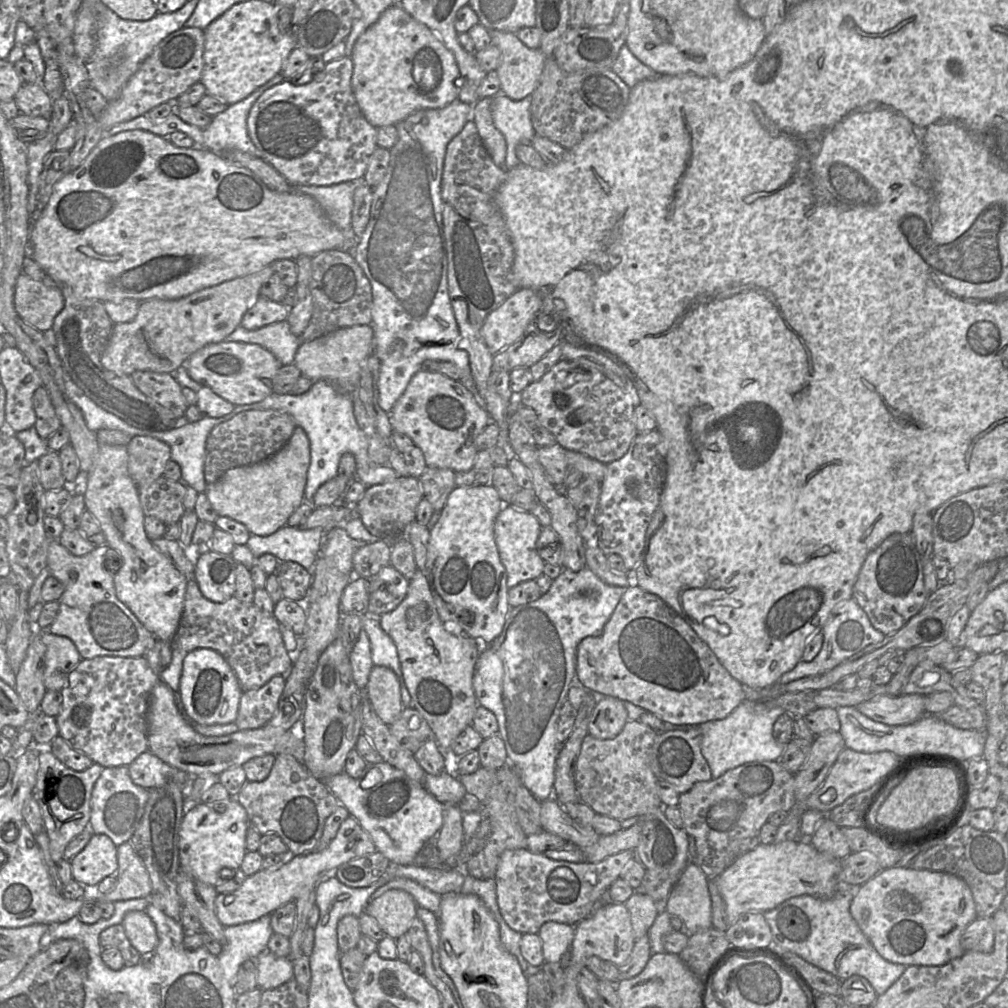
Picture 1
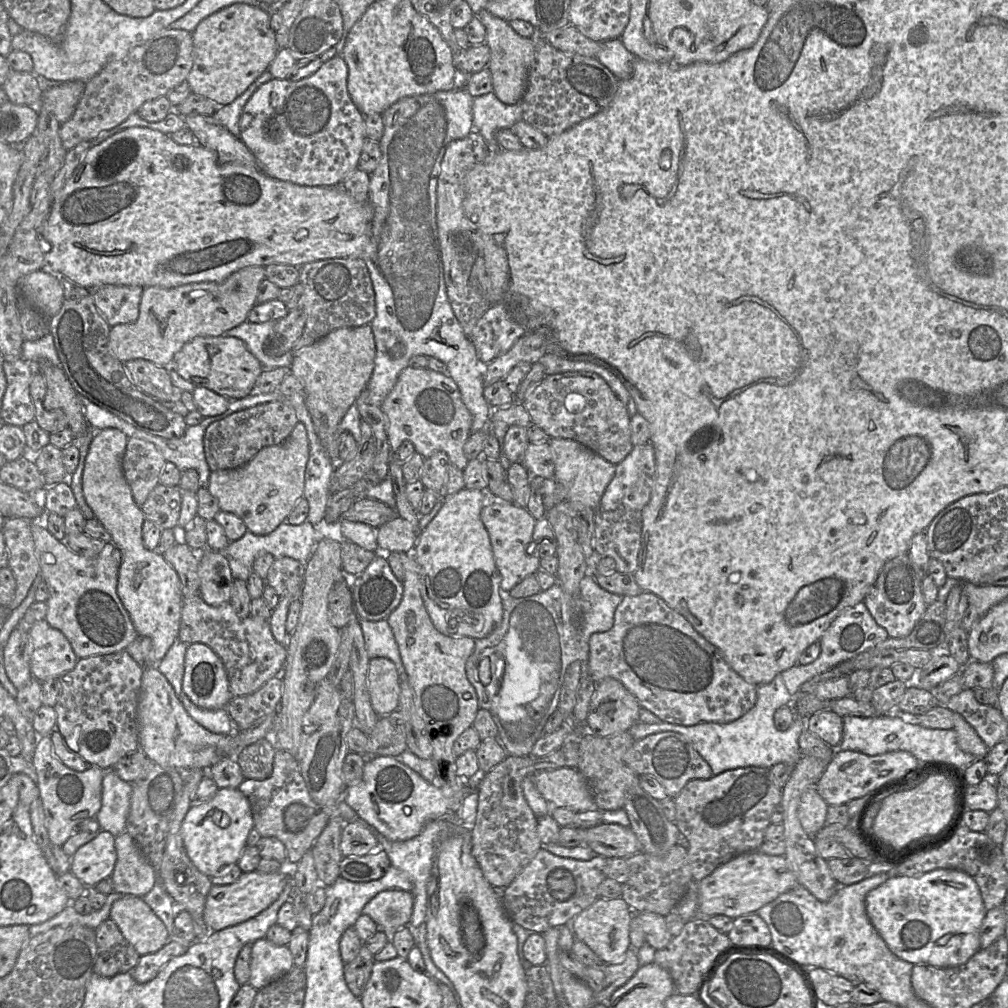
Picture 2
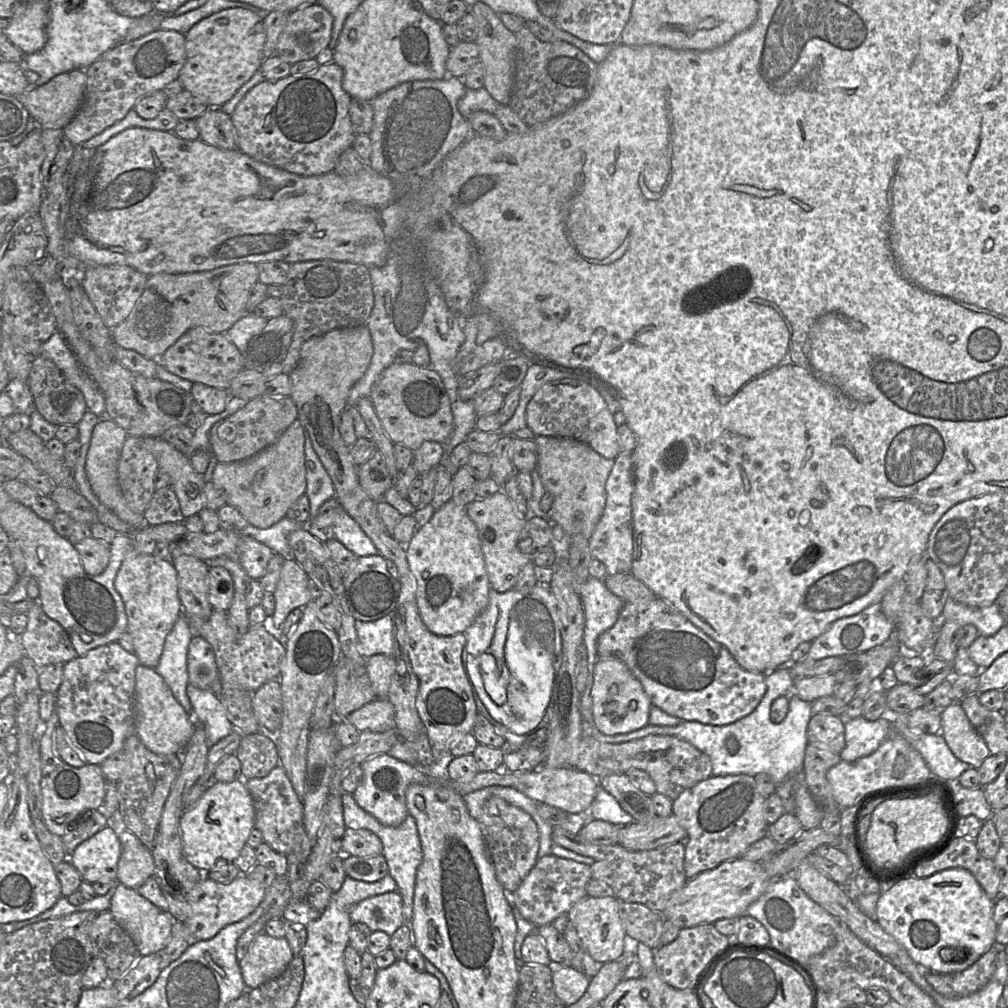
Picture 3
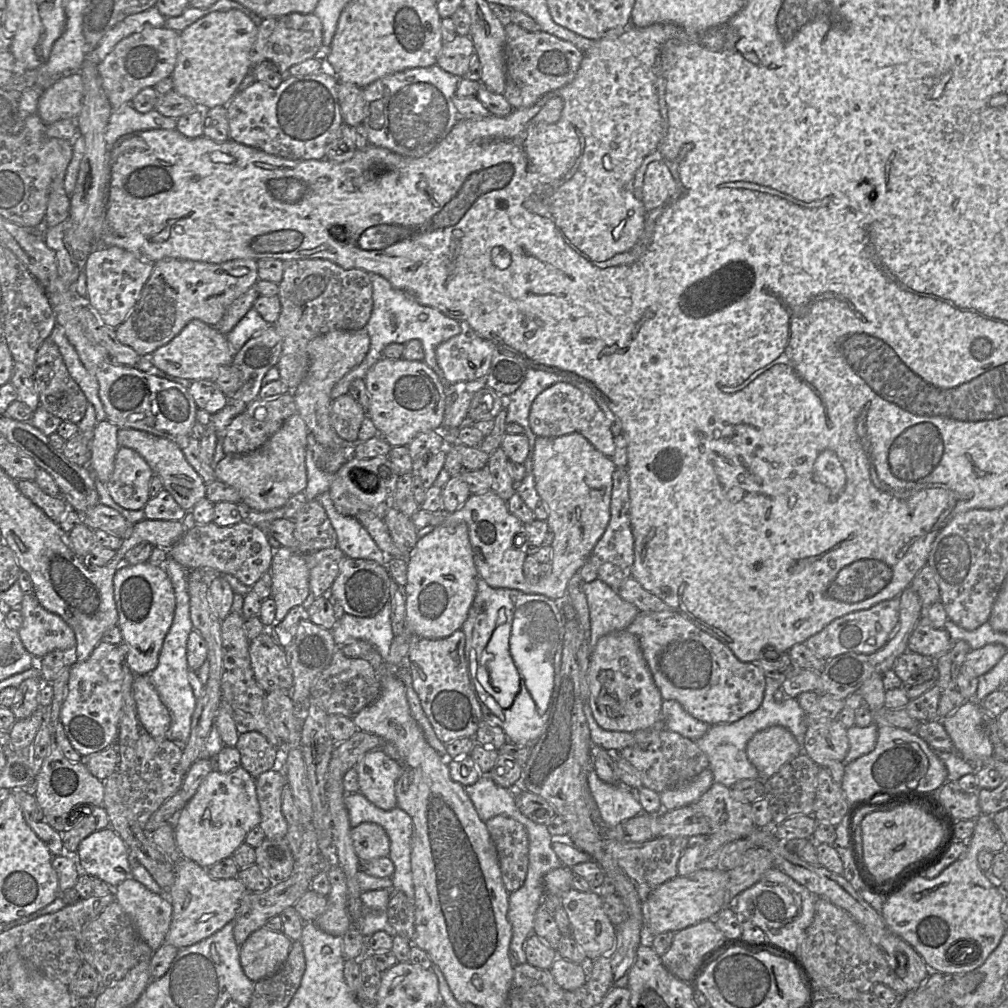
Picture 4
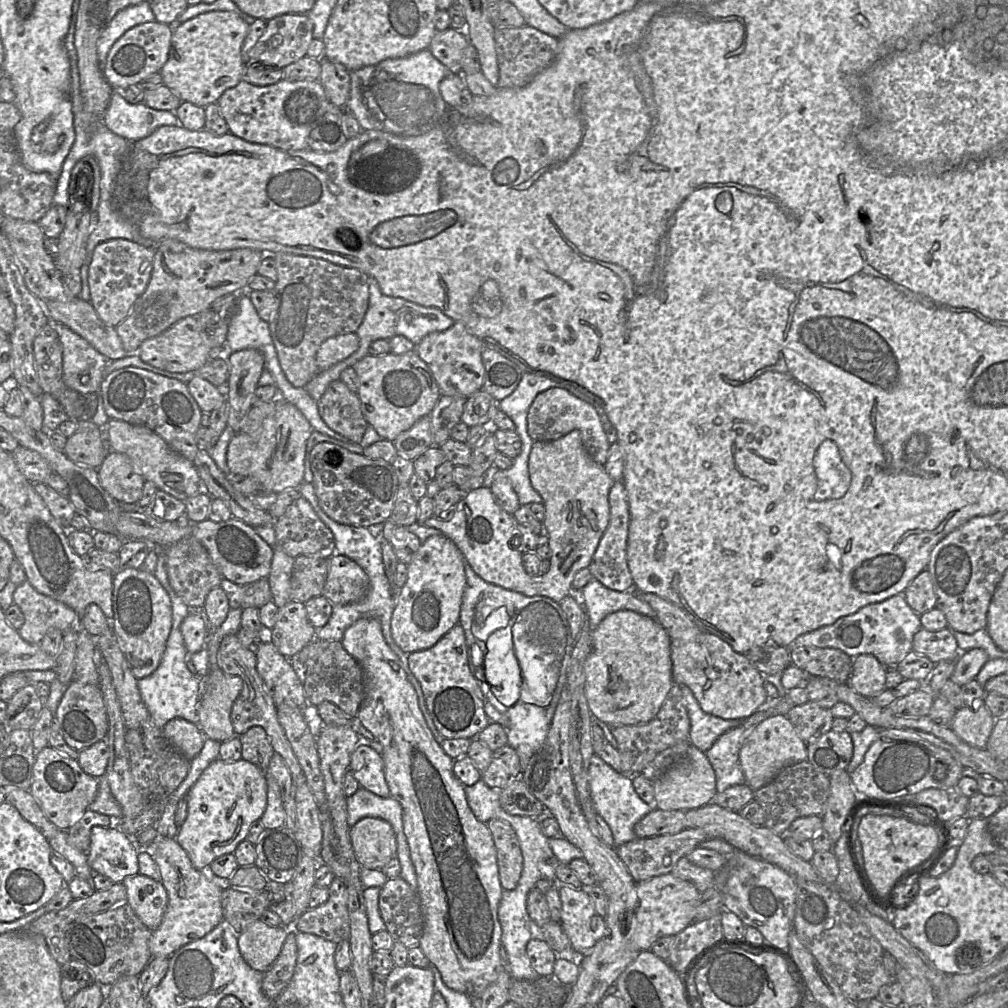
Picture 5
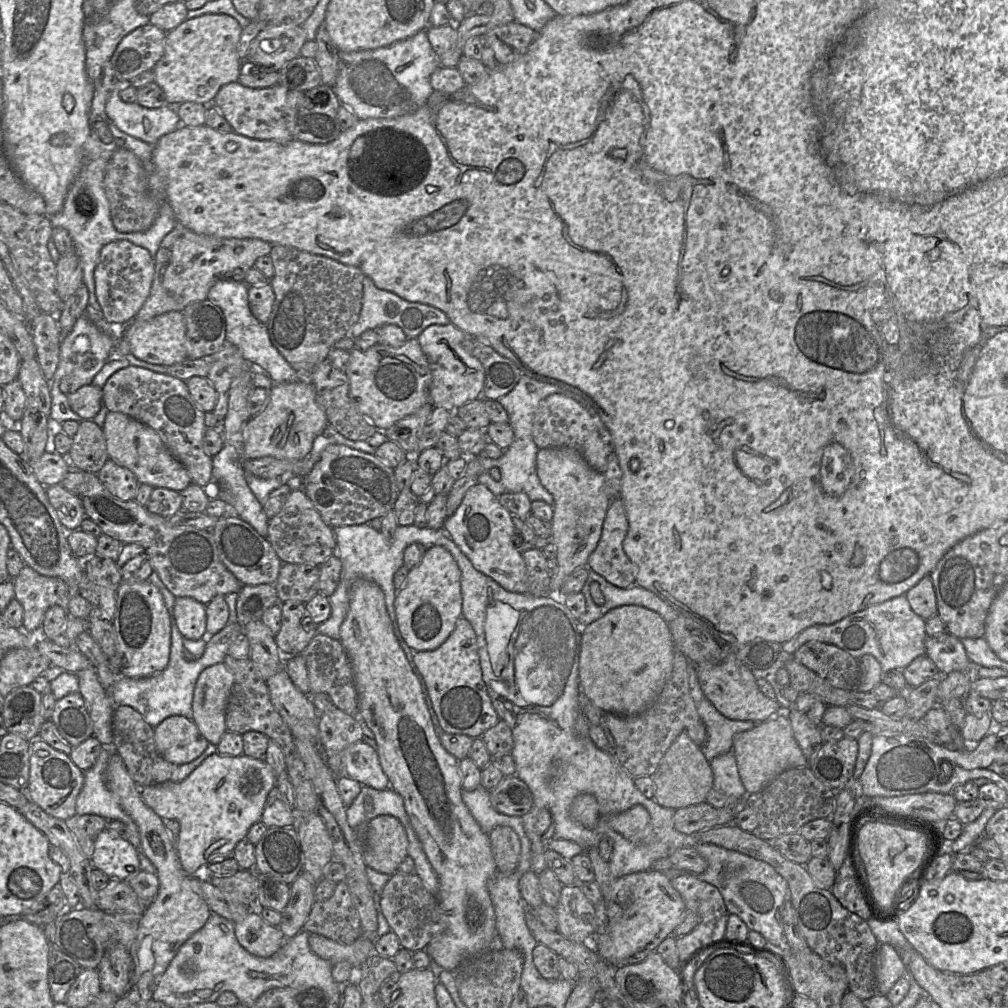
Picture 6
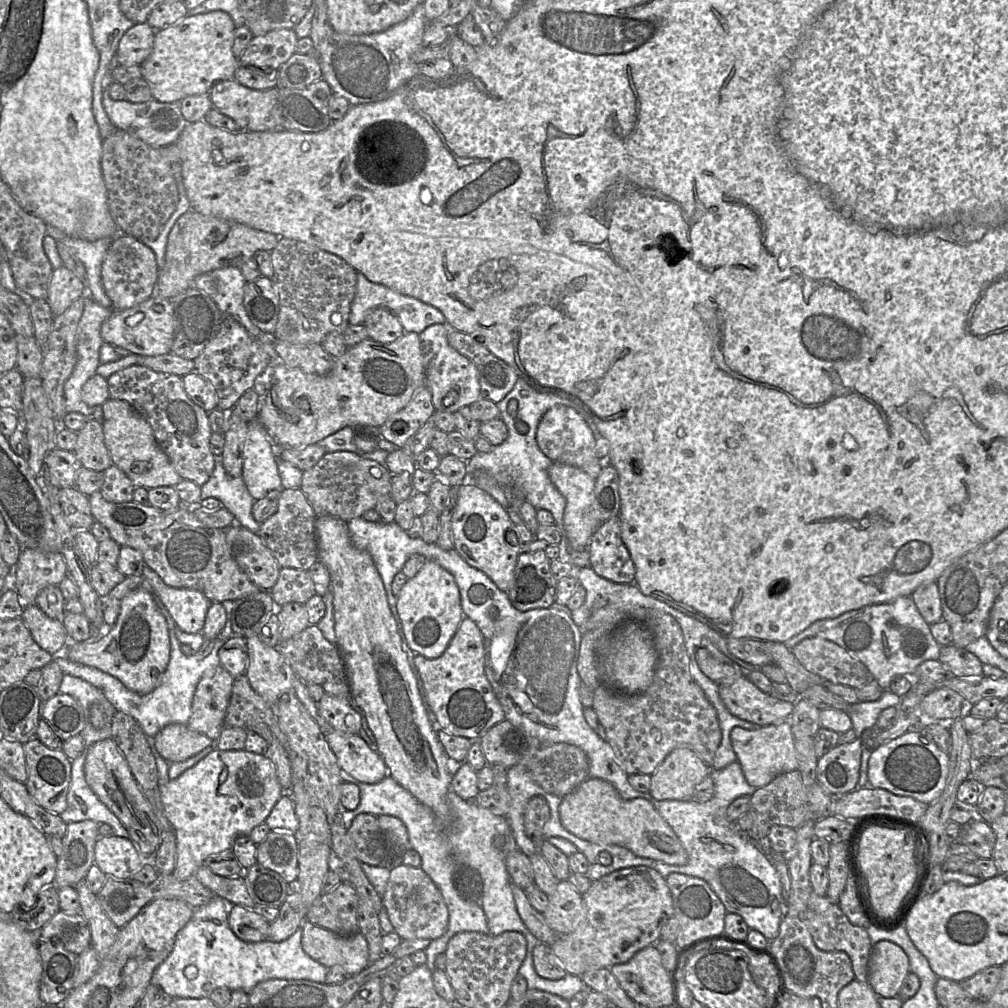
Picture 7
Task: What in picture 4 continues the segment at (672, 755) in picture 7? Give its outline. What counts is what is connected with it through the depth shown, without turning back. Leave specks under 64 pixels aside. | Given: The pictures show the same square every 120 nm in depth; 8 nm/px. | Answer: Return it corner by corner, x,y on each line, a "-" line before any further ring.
706,768
689,782
660,793
663,810
670,811
697,802
713,785
714,777
710,768

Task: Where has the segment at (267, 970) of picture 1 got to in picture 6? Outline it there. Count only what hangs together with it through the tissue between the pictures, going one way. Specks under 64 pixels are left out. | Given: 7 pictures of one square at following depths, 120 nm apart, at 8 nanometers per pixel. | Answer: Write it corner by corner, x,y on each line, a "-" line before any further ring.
253,908
248,915
234,924
236,939
250,954
267,958
279,950
285,941
277,926
268,924

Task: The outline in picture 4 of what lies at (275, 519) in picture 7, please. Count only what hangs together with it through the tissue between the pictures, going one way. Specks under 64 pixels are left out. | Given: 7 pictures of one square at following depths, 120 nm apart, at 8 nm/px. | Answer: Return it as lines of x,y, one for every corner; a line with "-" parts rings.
316,500
307,501
292,520
294,537
302,554
337,547
336,532
323,506

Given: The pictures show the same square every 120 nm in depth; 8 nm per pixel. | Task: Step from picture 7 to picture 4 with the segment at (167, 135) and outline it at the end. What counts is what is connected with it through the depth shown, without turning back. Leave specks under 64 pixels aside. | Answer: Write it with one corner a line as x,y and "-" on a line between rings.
125,104
112,111
104,139
110,147
126,134
151,129
175,129
176,124
175,118
166,117
154,109
147,113
140,113
131,104

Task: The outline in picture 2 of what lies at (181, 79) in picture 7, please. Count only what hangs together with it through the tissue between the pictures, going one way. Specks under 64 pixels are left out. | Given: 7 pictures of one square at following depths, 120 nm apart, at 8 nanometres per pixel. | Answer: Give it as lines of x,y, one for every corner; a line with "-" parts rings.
246,3
232,4
203,19
192,39
193,65
186,80
193,93
222,106
232,103
263,74
279,50
269,13

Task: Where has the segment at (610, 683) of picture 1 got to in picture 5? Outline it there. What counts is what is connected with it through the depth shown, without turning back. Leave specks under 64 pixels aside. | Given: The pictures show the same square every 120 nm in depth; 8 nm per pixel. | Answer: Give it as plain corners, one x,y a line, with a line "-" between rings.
700,628
694,639
670,639
672,677
675,684
691,689
701,709
722,719
747,719
768,700
764,676
745,654
738,653
722,638

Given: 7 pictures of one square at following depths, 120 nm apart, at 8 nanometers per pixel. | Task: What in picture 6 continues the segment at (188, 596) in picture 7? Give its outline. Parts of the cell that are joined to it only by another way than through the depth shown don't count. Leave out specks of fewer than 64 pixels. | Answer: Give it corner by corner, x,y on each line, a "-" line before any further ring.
175,597
173,614
184,638
198,640
207,637
206,605
191,597

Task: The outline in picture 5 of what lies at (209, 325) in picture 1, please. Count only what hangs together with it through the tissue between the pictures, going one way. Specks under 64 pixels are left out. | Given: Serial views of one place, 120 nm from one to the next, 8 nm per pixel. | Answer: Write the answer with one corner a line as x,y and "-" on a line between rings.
175,239
160,242
155,248
153,270
146,290
132,305
127,317
116,326
124,349
128,353
138,353
146,339
161,334
178,320
201,313
222,296
249,291
249,281
258,274
265,255
271,254
250,248
202,250

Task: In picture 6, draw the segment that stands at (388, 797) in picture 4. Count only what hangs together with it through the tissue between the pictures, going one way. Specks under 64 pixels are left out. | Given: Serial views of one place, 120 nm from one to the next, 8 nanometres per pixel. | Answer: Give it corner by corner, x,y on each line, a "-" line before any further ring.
362,740
345,748
341,762
343,773
361,785
377,790
389,787
389,780
380,765
376,749

